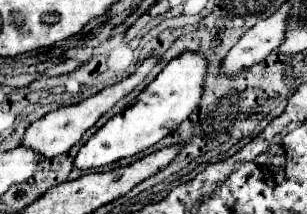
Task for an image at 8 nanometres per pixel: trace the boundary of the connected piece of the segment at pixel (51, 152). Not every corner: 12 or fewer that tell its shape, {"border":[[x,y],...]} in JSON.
{"border":[[160,58],[126,80],[62,106],[26,130],[22,144],[44,158],[66,154],[148,76]]}

